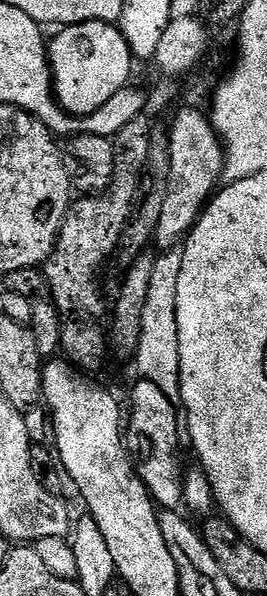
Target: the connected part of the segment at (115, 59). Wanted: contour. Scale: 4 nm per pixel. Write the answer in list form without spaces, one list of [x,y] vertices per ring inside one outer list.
[[[90,19],[84,23],[72,23],[64,26],[60,31],[63,32],[49,43],[53,94],[59,106],[72,117],[96,115],[101,109],[101,105],[105,105],[105,101],[109,101],[109,97],[113,97],[122,87],[126,87],[132,82],[131,47],[127,44],[127,38],[123,36],[122,30],[116,24],[105,21]]]

